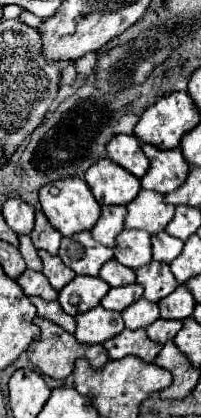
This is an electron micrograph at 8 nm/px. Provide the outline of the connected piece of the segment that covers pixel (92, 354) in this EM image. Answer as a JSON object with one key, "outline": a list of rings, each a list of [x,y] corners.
{"outline":[[[36,316],[34,318],[34,324],[40,326],[42,330],[42,340],[34,342],[30,348],[27,349],[28,358],[30,362],[36,366],[38,372],[54,378],[54,380],[64,380],[68,374],[72,374],[74,370],[74,362],[78,358],[86,358],[90,362],[92,368],[102,368],[106,362],[108,362],[108,354],[104,350],[102,344],[94,344],[94,346],[86,346],[86,344],[80,344],[72,334],[68,334],[66,330],[62,330],[58,324],[46,320],[46,318],[40,318]]]}

